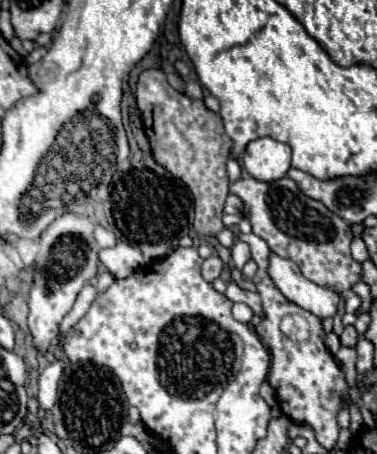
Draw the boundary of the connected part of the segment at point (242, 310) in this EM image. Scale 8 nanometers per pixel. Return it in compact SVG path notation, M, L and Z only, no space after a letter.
M234 303L234 307L232 307L232 315L234 315L234 319L240 321L240 323L250 323L250 319L254 317L252 309L250 309L248 305L244 305L244 303Z

